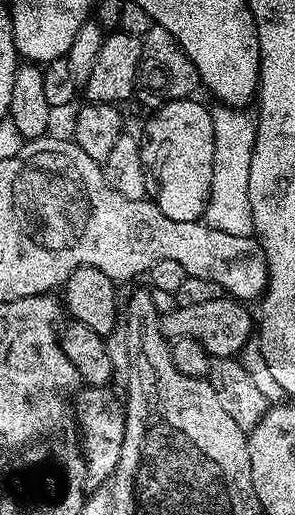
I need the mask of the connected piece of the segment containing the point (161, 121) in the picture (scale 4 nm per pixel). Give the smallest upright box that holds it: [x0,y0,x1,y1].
[140,98,215,221]

